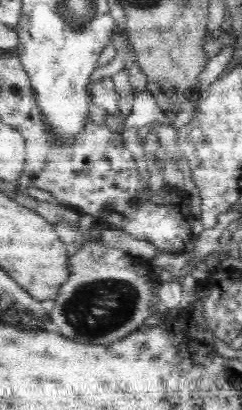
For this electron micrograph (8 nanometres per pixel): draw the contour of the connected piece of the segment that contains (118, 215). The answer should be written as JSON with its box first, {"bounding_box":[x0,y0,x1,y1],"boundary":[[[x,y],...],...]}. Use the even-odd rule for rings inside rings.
{"bounding_box":[18,119,193,253],"boundary":[[[87,119],[80,133],[73,137],[68,145],[57,141],[57,146],[51,146],[51,135],[45,130],[45,144],[39,140],[27,142],[27,158],[24,160],[24,169],[18,183],[23,186],[33,186],[46,190],[61,204],[78,211],[89,214],[95,218],[94,226],[101,229],[119,229],[137,239],[148,241],[158,250],[179,253],[185,251],[193,236],[191,232],[191,198],[185,189],[170,187],[165,184],[156,194],[146,191],[137,177],[138,171],[135,158],[125,147],[123,137],[119,132],[111,132],[109,125],[97,125],[92,119]],[[146,191],[146,197],[137,199],[139,192]]]}

